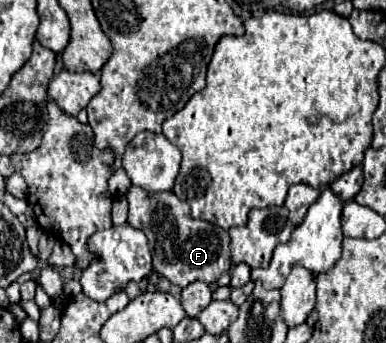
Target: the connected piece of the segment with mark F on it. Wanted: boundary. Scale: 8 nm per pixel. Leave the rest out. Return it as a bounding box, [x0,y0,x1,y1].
[127,186,231,288]

